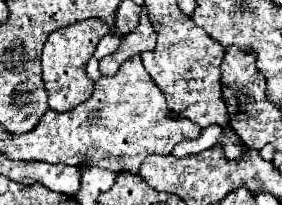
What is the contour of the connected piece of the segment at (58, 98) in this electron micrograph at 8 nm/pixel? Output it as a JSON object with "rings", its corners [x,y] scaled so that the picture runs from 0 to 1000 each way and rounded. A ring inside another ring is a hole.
{"rings":[[[291,102],[184,161],[149,259],[149,385],[170,454],[170,512],[191,541],[255,541],[270,512],[305,493],[333,454],[333,395],[305,366],[305,307],[348,200],[383,161],[383,122],[362,102]]]}

